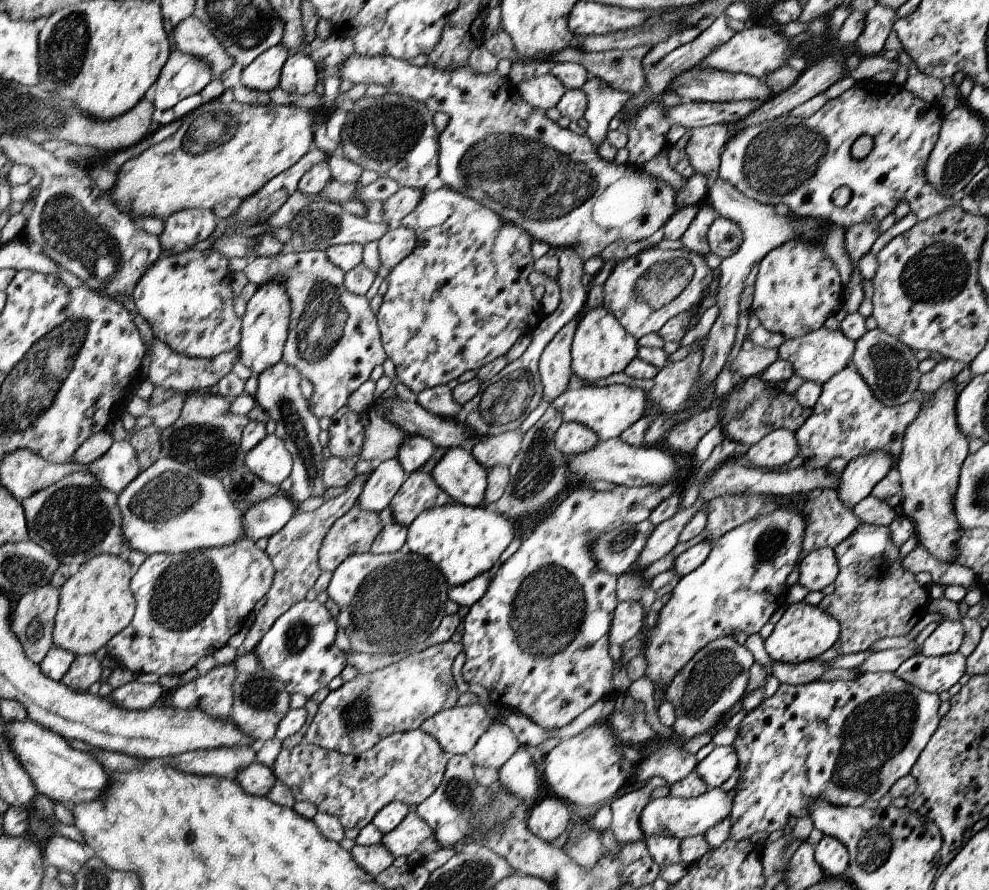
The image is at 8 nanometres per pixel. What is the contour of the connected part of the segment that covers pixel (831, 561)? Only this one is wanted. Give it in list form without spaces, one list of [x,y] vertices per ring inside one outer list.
[[[823,548],[815,550],[798,562],[799,578],[797,584],[804,586],[808,592],[820,592],[836,580],[839,573],[836,549]]]

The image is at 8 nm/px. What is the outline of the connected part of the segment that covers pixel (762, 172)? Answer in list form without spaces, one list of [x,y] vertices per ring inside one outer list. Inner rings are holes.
[[[872,78],[867,79],[867,80],[862,80],[859,82],[856,82],[850,89],[845,91],[843,94],[841,94],[838,98],[836,99],[828,99],[826,101],[826,104],[816,114],[813,114],[812,116],[809,116],[807,119],[800,119],[798,117],[793,117],[792,115],[786,115],[786,116],[781,116],[780,118],[775,118],[772,119],[771,121],[764,121],[763,123],[757,124],[757,125],[750,125],[749,127],[744,127],[743,129],[740,129],[739,131],[736,131],[735,133],[732,133],[730,135],[730,128],[732,126],[729,126],[729,137],[728,140],[724,143],[724,146],[722,147],[721,150],[721,165],[719,166],[719,175],[721,176],[722,180],[725,180],[726,182],[729,182],[734,188],[737,188],[742,194],[744,194],[745,197],[750,198],[750,200],[762,203],[763,205],[772,205],[773,207],[776,204],[786,204],[789,208],[790,214],[793,214],[796,217],[806,217],[810,219],[818,219],[818,220],[824,220],[824,222],[831,221],[834,224],[838,224],[842,226],[842,228],[847,229],[849,226],[860,224],[860,223],[878,223],[880,224],[886,216],[888,216],[890,213],[894,212],[894,208],[896,208],[896,205],[898,202],[901,200],[907,200],[908,204],[910,204],[911,211],[914,212],[917,216],[918,221],[923,221],[926,220],[927,218],[936,216],[939,212],[942,212],[945,208],[951,207],[952,205],[959,204],[958,198],[959,195],[956,197],[951,197],[950,199],[946,197],[945,195],[941,195],[931,184],[928,184],[928,180],[925,177],[925,164],[926,161],[929,159],[929,156],[931,152],[933,151],[932,148],[934,148],[934,145],[937,143],[938,137],[939,137],[939,132],[940,132],[940,127],[942,124],[942,104],[943,101],[936,100],[934,102],[931,102],[928,104],[928,102],[924,102],[923,100],[920,100],[919,98],[916,98],[914,94],[912,94],[909,90],[906,90],[906,87],[904,85],[898,86],[894,82],[889,82],[889,83],[877,83],[874,81]],[[866,135],[870,136],[870,138],[873,138],[873,149],[871,152],[867,155],[865,159],[854,159],[852,155],[850,155],[850,149],[852,148],[852,144],[856,142],[856,139],[859,136]],[[840,186],[848,186],[851,190],[851,197],[849,202],[843,206],[843,207],[837,207],[832,203],[832,192],[836,190],[836,188],[840,188]]]

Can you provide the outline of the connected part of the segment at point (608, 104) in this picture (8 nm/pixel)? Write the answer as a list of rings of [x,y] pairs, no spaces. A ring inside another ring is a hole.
[[[590,77],[582,90],[587,94],[585,118],[588,121],[586,135],[595,144],[595,149],[607,136],[610,120],[623,110],[631,94],[614,90],[598,77]]]

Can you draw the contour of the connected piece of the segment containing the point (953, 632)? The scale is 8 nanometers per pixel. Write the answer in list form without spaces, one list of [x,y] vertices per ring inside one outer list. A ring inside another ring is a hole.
[[[946,620],[926,638],[920,652],[927,657],[939,657],[959,651],[965,635],[963,624],[958,620]]]

